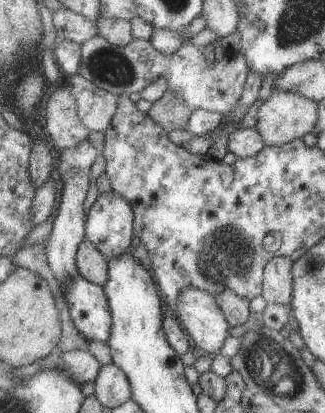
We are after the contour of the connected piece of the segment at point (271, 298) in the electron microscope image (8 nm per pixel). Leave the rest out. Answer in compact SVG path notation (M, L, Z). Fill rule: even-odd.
M274 257L264 265L261 296L266 304L289 304L292 288L292 263L288 257Z

